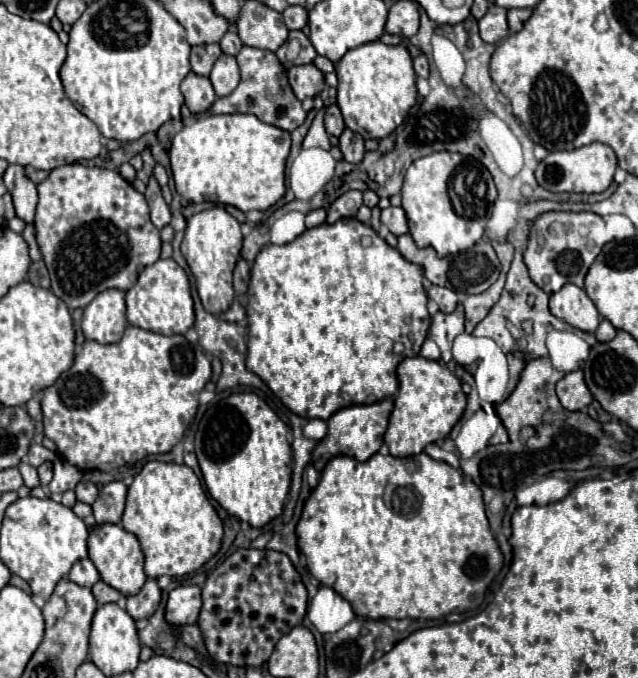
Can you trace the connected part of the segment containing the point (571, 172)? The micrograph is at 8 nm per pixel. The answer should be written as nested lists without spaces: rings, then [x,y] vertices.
[[[590,143],[572,151],[552,151],[536,169],[538,183],[554,193],[600,193],[608,189],[616,171],[616,155],[604,143]]]

